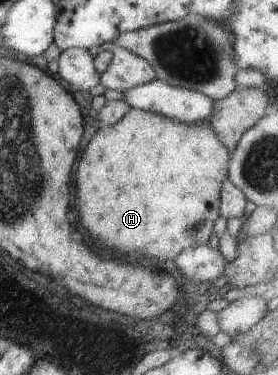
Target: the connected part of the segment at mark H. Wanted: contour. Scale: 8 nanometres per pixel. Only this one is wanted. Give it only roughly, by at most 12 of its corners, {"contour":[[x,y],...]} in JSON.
{"contour":[[131,108],[76,173],[100,247],[207,243],[229,152],[209,119]]}

